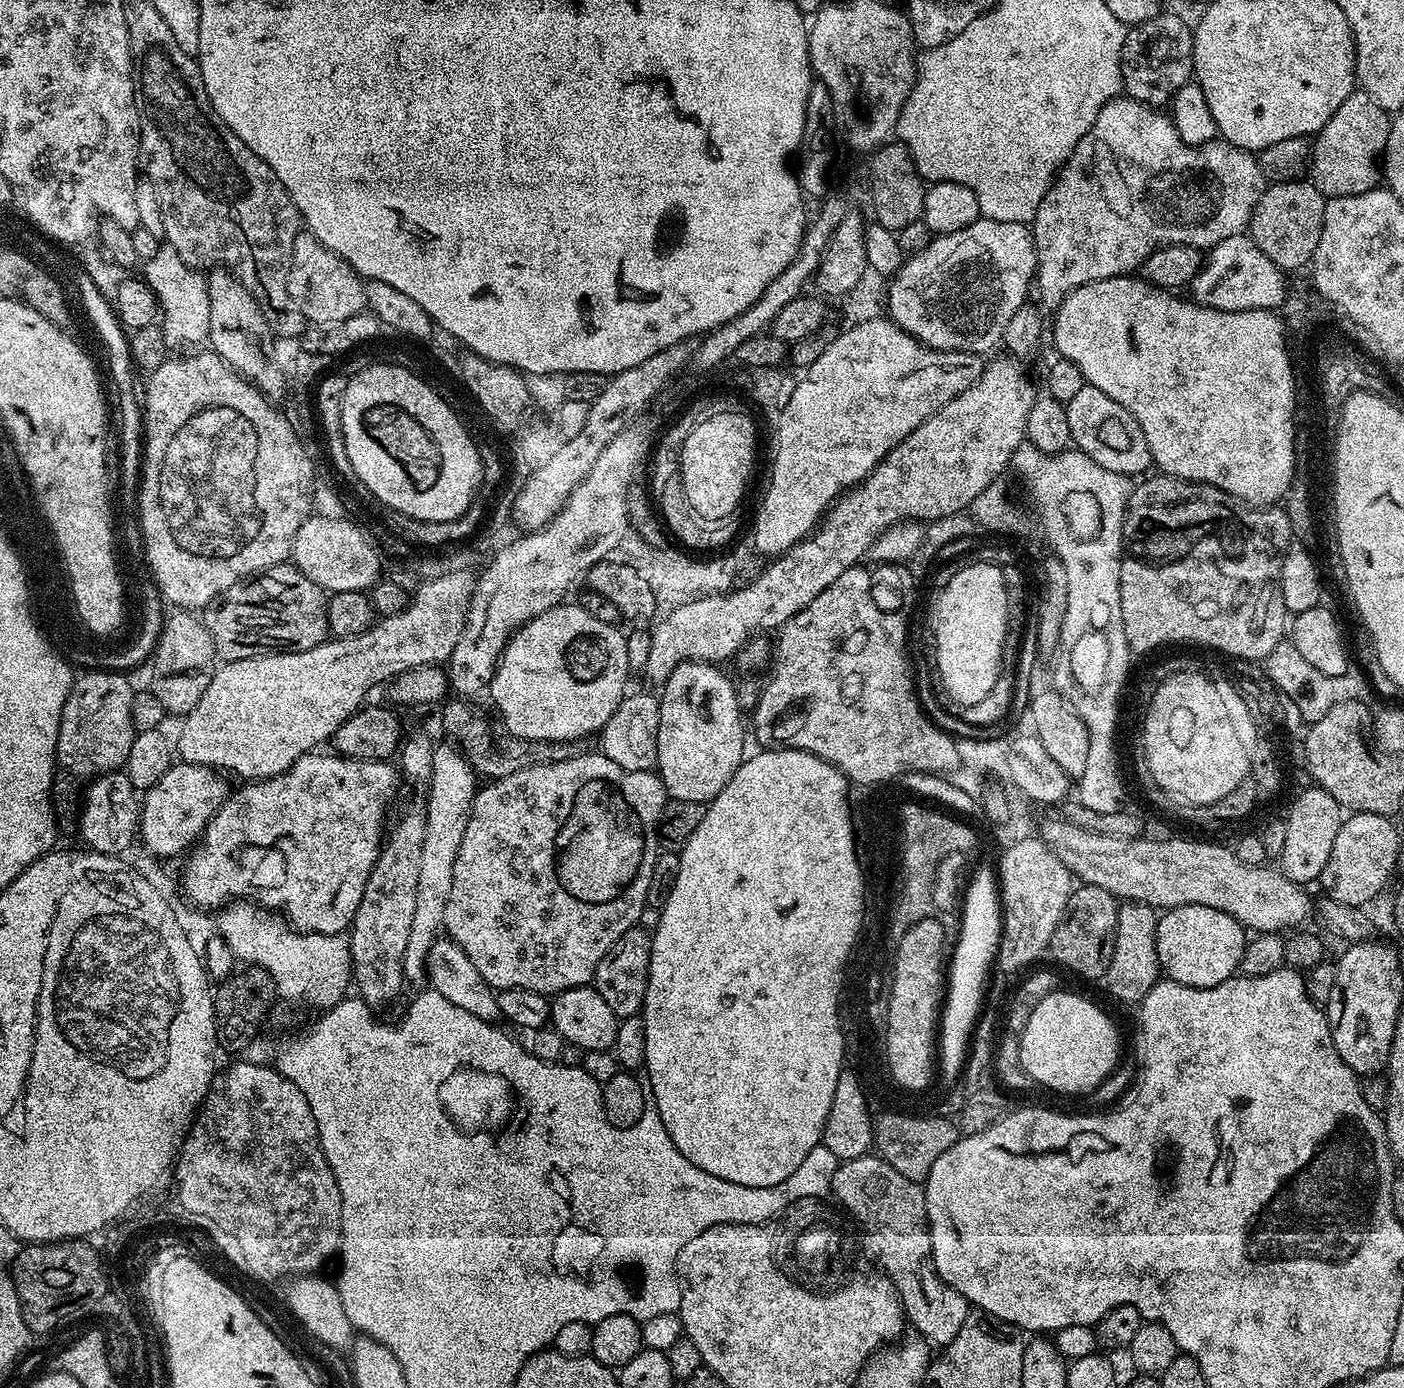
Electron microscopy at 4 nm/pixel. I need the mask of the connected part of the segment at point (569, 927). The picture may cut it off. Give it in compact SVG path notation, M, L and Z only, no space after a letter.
M588 750L582 756L569 758L562 762L553 762L550 765L530 766L529 769L518 770L517 773L507 774L506 777L493 779L485 784L485 788L483 785L476 793L474 806L470 810L470 822L466 822L466 834L462 834L462 846L458 846L458 858L454 858L454 886L450 889L450 902L446 902L443 926L447 939L453 940L458 946L462 946L462 950L466 952L466 958L470 958L470 962L474 962L474 966L478 969L478 974L482 974L482 978L486 978L486 982L494 990L521 988L522 990L534 990L551 998L558 992L565 992L583 984L591 985L598 970L598 962L602 962L606 950L610 950L610 946L614 946L614 942L618 942L618 938L622 938L622 934L626 934L626 930L637 927L641 923L640 915L646 912L648 891L650 890L650 874L654 874L654 862L658 855L656 823L666 803L664 784L660 781L659 775L655 771L631 772L630 770L624 770L617 763L612 762L610 758L604 756L600 750L594 750L594 752L593 750Z

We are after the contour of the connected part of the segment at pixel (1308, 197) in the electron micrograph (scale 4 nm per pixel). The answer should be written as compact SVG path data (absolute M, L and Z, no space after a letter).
M1307 179L1269 183L1254 206L1246 229L1247 235L1251 236L1258 250L1262 250L1262 254L1266 254L1266 258L1270 258L1270 262L1277 264L1281 270L1307 269L1311 265L1314 250L1318 250L1318 238L1322 238L1325 203L1326 197Z

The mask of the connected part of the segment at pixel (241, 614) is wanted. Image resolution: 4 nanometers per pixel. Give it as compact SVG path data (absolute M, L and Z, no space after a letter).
M291 562L275 564L255 576L230 586L223 596L210 601L202 619L221 661L266 656L274 652L301 652L329 639L329 597Z

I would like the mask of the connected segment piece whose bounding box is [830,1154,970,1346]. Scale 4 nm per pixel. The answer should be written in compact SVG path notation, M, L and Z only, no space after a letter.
M869 1154L837 1163L830 1192L840 1199L839 1207L872 1235L876 1243L875 1263L896 1287L911 1331L929 1342L937 1340L940 1346L951 1342L958 1330L962 1330L970 1305L962 1294L958 1294L958 1290L940 1280L932 1264L923 1187L910 1178L902 1178L902 1174L898 1174L898 1170L880 1159L879 1155Z

